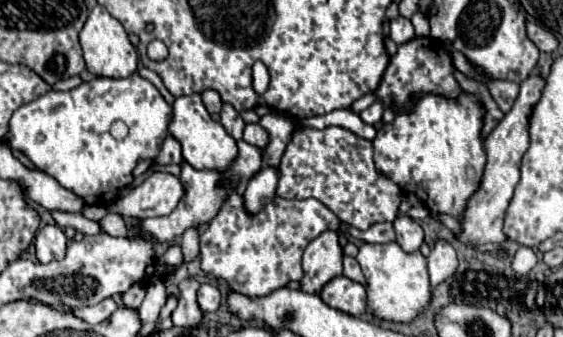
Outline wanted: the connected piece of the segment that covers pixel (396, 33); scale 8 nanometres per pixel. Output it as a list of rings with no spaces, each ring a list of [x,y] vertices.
[[[397,17],[391,21],[391,35],[389,35],[397,45],[401,43],[407,43],[413,39],[413,25],[411,25],[411,19],[407,17]]]

